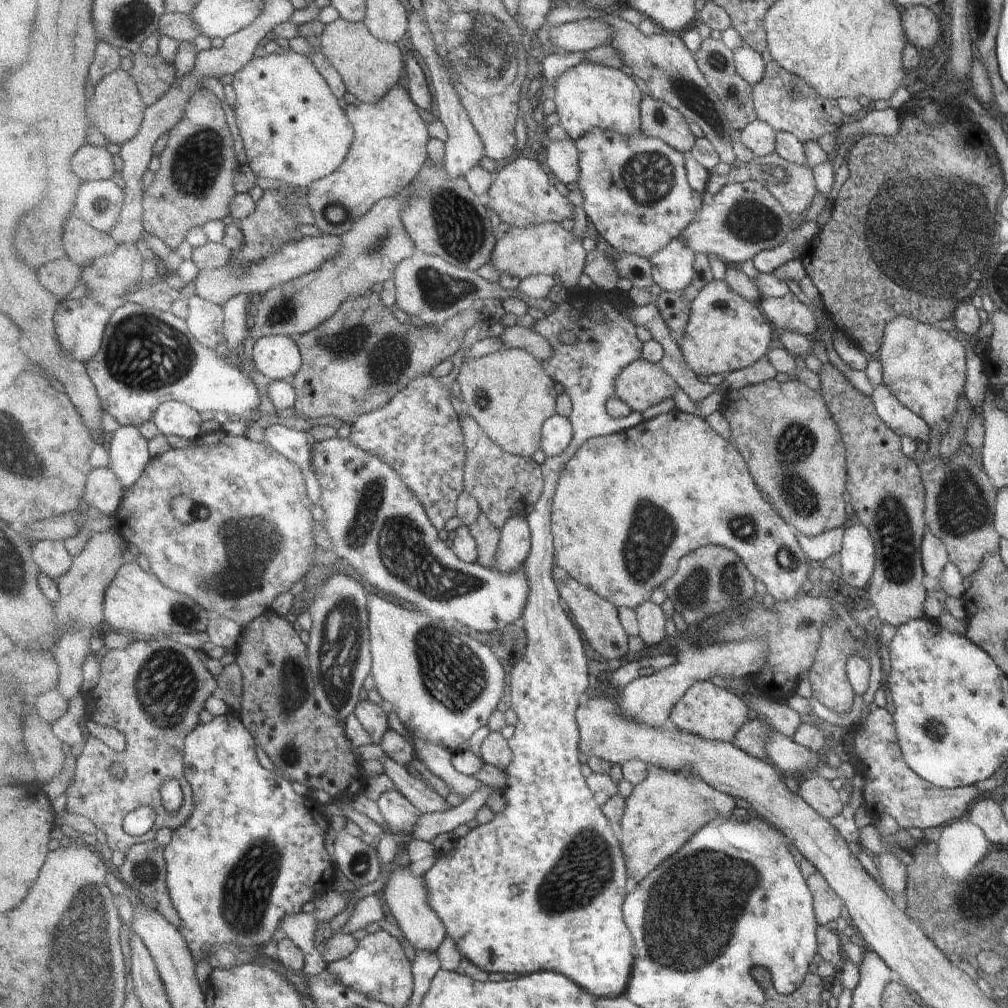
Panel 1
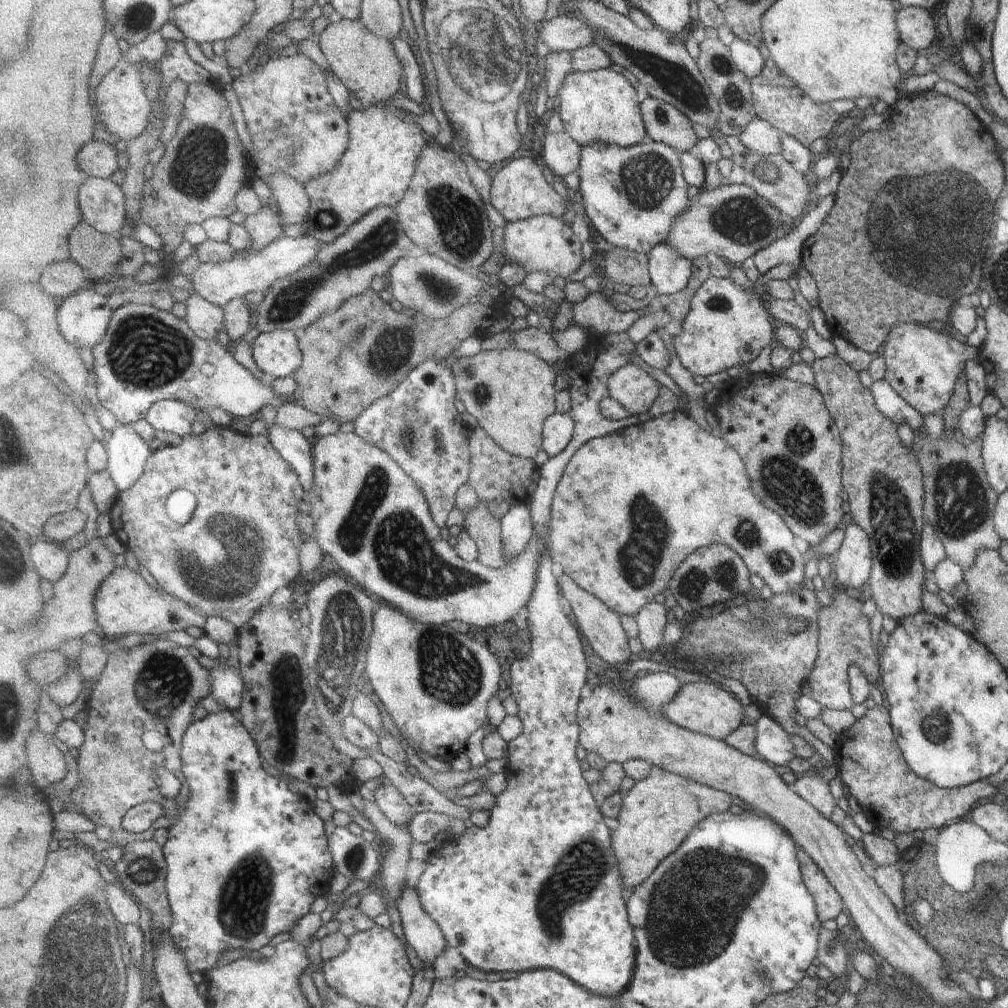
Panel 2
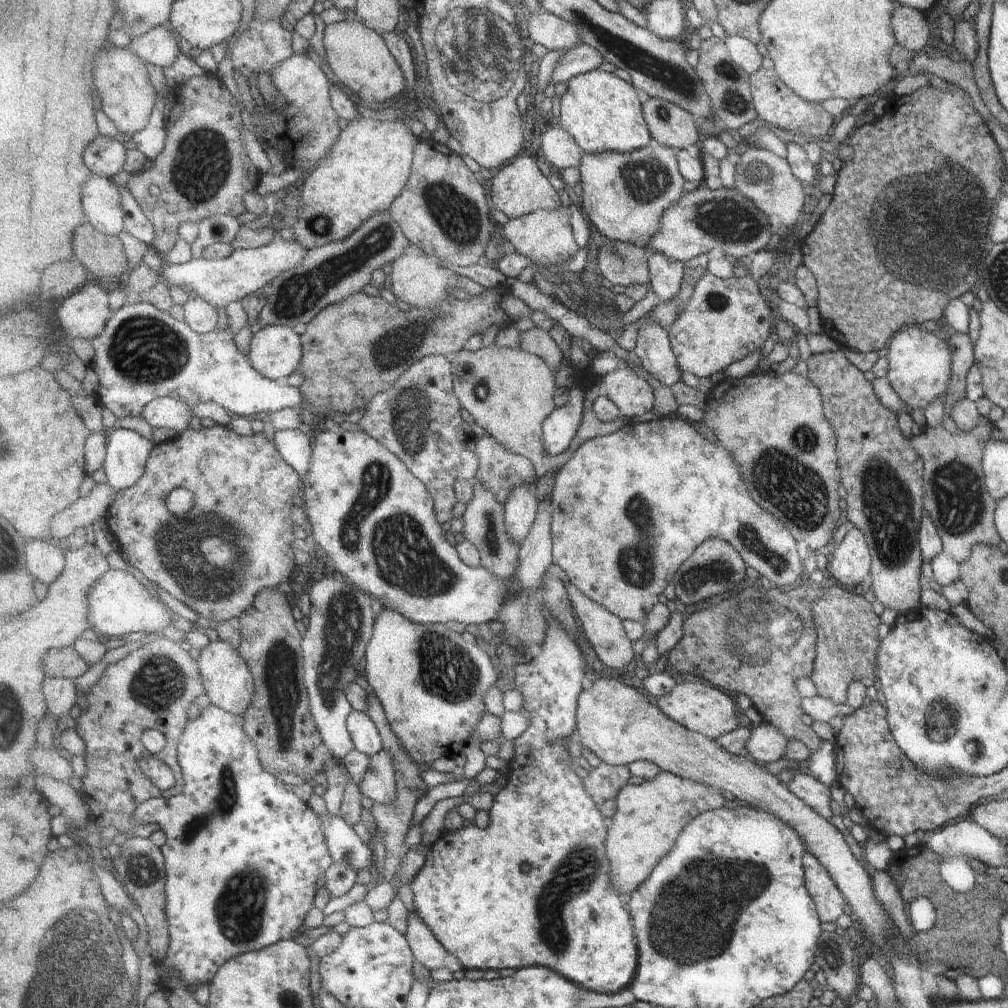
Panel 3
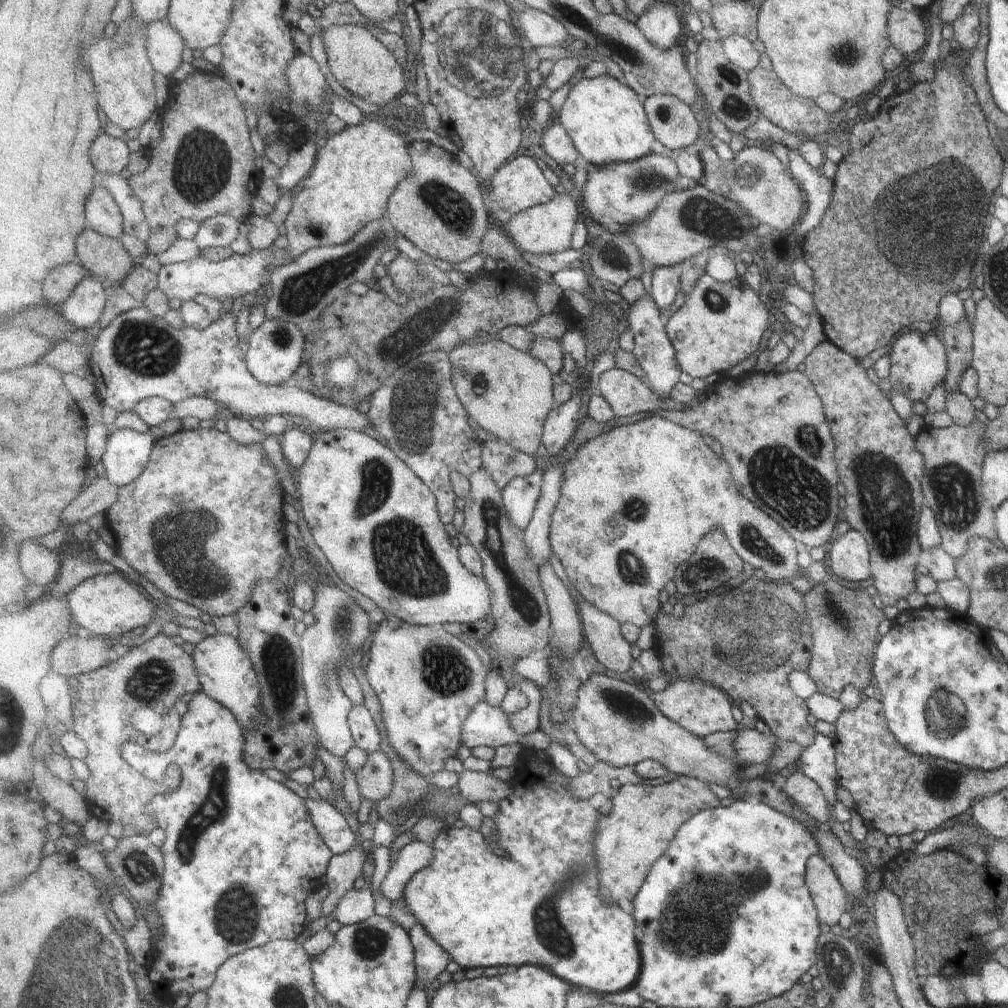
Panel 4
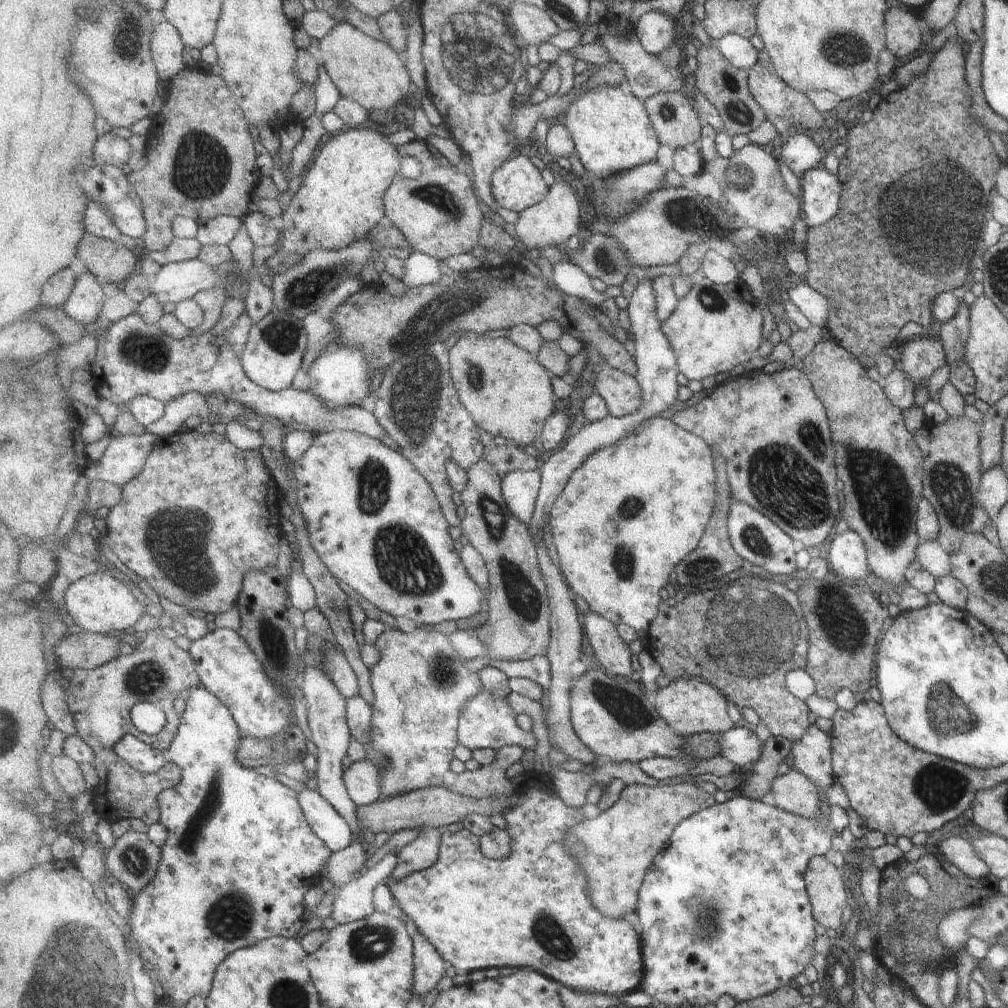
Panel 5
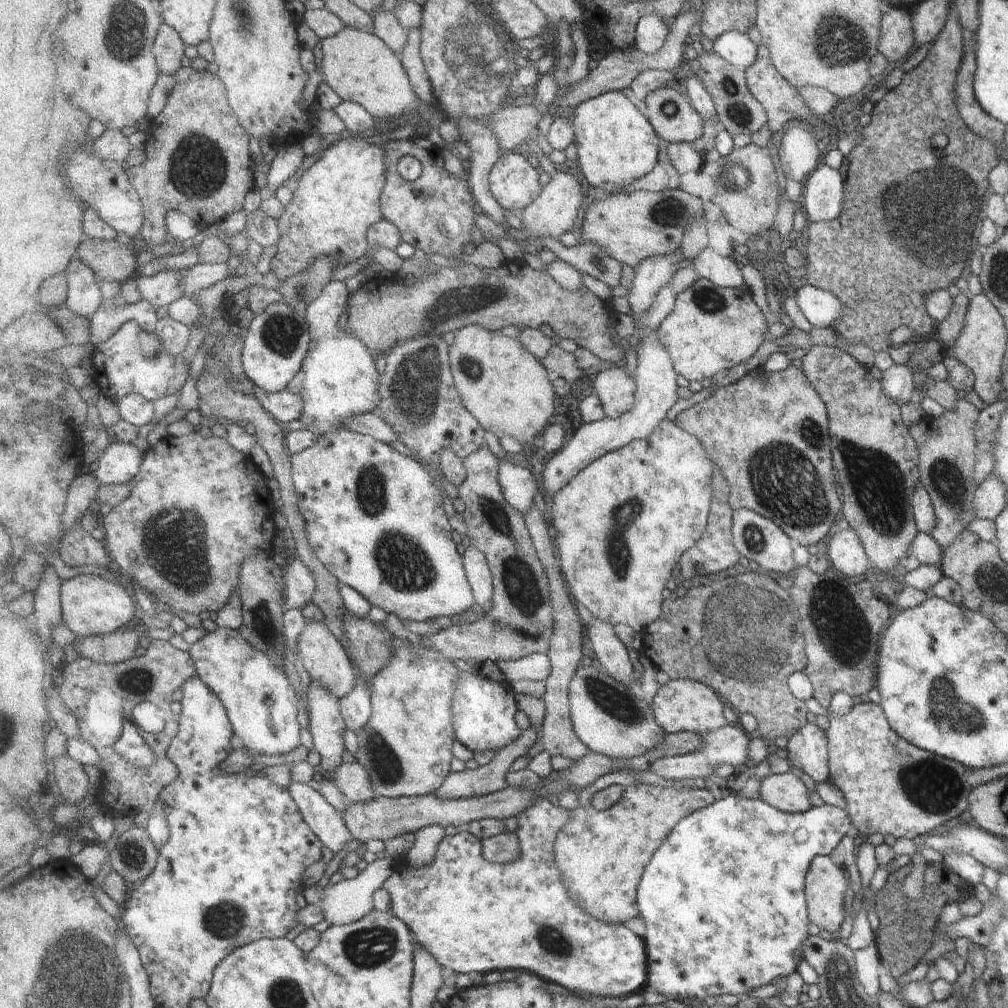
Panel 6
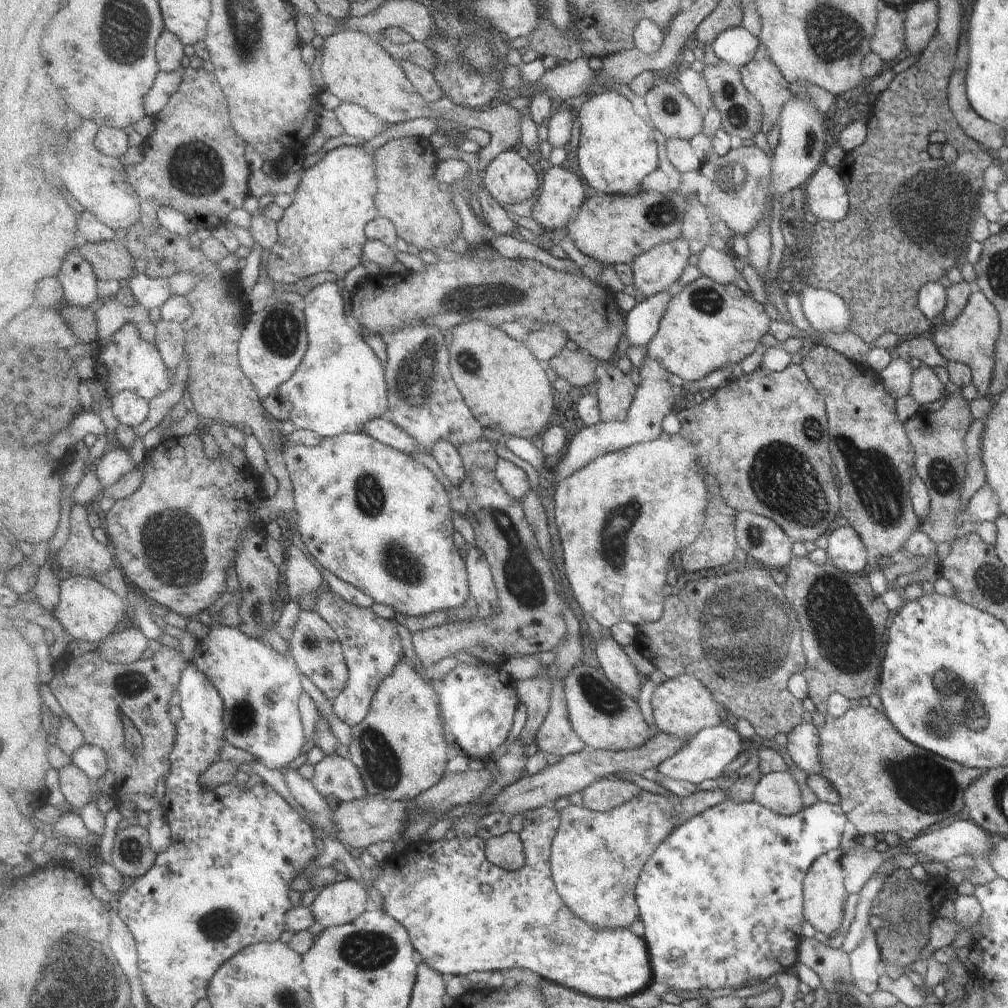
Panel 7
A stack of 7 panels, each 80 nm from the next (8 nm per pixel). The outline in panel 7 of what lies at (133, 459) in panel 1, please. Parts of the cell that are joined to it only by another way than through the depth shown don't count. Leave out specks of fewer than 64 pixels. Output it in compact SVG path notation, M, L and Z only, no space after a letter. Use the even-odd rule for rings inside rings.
M123 446L110 447L100 458L95 471L105 489L119 482L126 474L133 472L137 465L131 458L130 450Z

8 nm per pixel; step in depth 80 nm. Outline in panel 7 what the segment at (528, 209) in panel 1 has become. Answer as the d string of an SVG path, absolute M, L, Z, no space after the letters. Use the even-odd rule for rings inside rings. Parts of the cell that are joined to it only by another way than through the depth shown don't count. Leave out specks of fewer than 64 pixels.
M516 148L497 156L483 176L485 186L503 206L531 200L542 184L538 167L529 164Z

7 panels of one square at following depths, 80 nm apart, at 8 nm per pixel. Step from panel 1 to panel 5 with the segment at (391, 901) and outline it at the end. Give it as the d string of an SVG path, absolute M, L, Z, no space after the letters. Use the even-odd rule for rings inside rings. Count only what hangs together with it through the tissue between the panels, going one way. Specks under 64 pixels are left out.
M412 929L414 939L414 992L422 999L427 996L443 978L449 962L437 947L418 929Z

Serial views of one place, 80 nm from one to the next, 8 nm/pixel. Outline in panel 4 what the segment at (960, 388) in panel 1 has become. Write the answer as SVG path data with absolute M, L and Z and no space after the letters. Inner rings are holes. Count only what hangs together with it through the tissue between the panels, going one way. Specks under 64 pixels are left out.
M904 330L891 342L887 355L890 362L888 381L897 393L902 393L912 403L924 402L946 373L944 346L933 333Z

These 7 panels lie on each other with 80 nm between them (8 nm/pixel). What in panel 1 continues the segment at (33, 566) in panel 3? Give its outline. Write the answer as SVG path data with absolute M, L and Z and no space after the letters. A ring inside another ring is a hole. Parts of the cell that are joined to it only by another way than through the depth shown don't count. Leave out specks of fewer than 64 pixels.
M41 540L33 544L32 555L40 570L53 580L62 578L72 568L73 557L64 542Z

